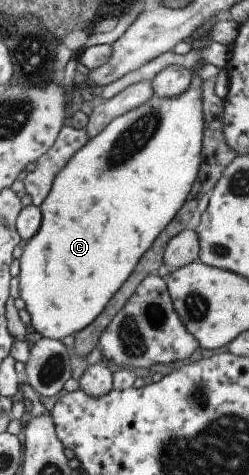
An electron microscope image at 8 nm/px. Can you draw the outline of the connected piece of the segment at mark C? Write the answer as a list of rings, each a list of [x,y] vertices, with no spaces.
[[[192,72],[190,85],[188,85],[188,89],[184,89],[184,93],[180,93],[176,97],[156,97],[156,95],[152,95],[148,101],[140,103],[138,107],[114,117],[108,125],[104,126],[104,129],[100,130],[100,133],[88,138],[86,143],[56,173],[48,195],[44,197],[38,207],[41,213],[38,231],[24,243],[22,248],[22,254],[19,258],[19,274],[17,275],[19,297],[22,299],[26,313],[29,315],[30,325],[42,338],[61,340],[66,335],[73,335],[92,323],[96,315],[106,307],[110,297],[118,291],[120,285],[132,273],[132,269],[152,245],[156,236],[172,221],[172,217],[182,207],[182,203],[188,197],[192,183],[196,179],[198,167],[200,167],[200,150],[202,149],[203,136],[202,99],[200,97],[202,82],[202,79]]]

